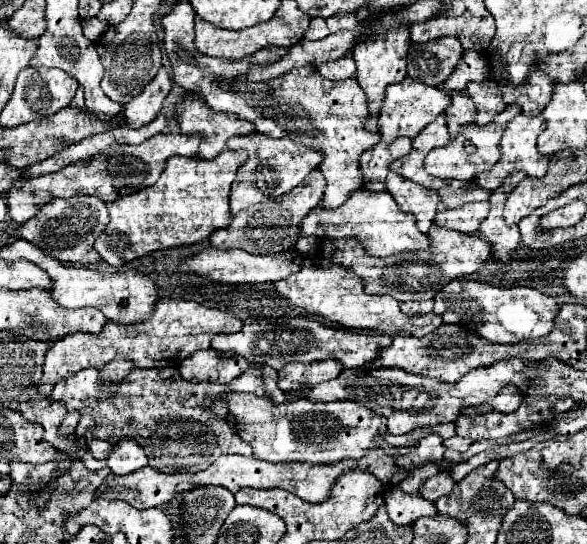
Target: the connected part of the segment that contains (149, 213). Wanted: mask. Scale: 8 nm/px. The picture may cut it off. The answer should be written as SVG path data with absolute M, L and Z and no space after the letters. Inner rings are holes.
M223 151L215 159L199 157L171 157L167 169L159 177L157 185L139 193L125 195L109 203L111 221L95 241L95 251L101 259L113 267L145 257L153 251L185 247L201 243L215 229L223 229L231 223L229 189L237 169L247 161L247 151Z

